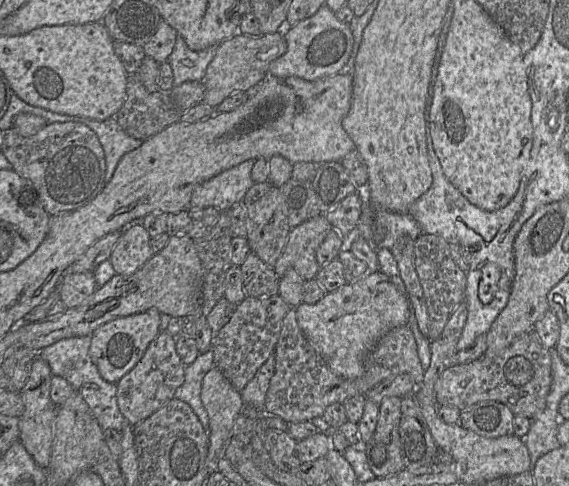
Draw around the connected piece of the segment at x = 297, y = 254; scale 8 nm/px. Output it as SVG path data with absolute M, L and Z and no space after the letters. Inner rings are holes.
M325 214L310 218L291 229L287 243L274 266L278 278L293 268L304 281L315 279L320 268L316 251L332 229Z

